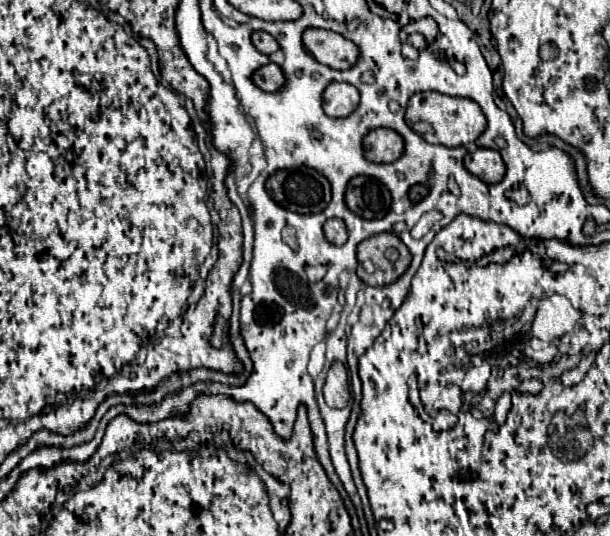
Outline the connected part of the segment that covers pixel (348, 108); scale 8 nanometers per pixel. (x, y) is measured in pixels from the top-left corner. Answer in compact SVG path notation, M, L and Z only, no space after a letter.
M333 81L323 91L323 111L329 117L347 117L359 105L359 91L351 83Z

